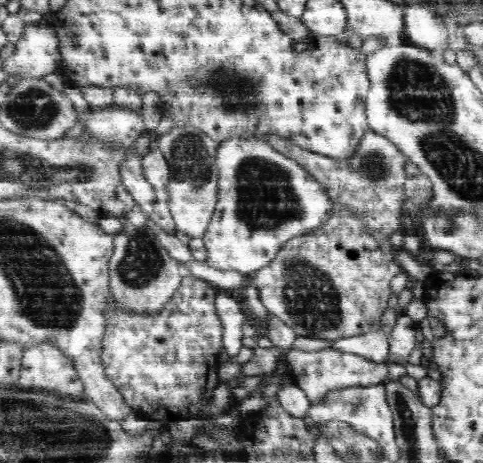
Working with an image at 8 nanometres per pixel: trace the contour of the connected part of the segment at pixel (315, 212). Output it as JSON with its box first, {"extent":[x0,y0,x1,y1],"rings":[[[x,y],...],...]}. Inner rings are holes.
{"extent":[202,136,334,278],"rings":[[[233,136],[217,144],[214,161],[218,168],[218,201],[202,241],[207,251],[204,260],[207,266],[215,270],[235,270],[245,278],[253,278],[257,270],[273,260],[283,243],[297,235],[309,234],[327,222],[334,204],[323,186],[313,180],[296,159],[273,150],[267,142],[247,136]]]}

